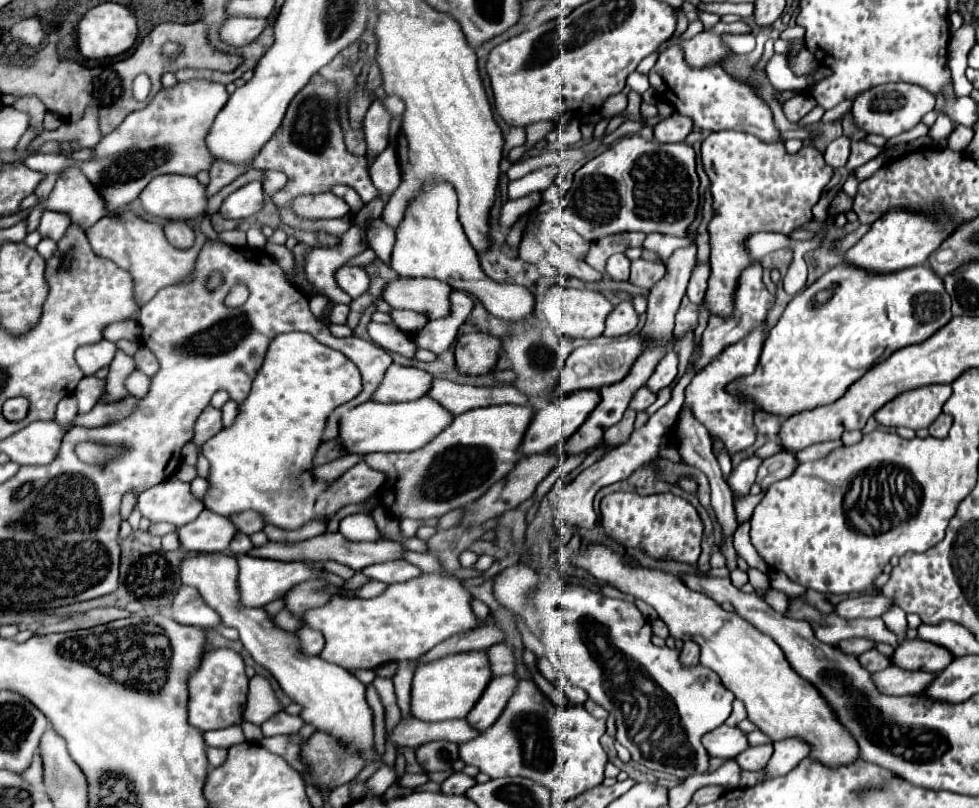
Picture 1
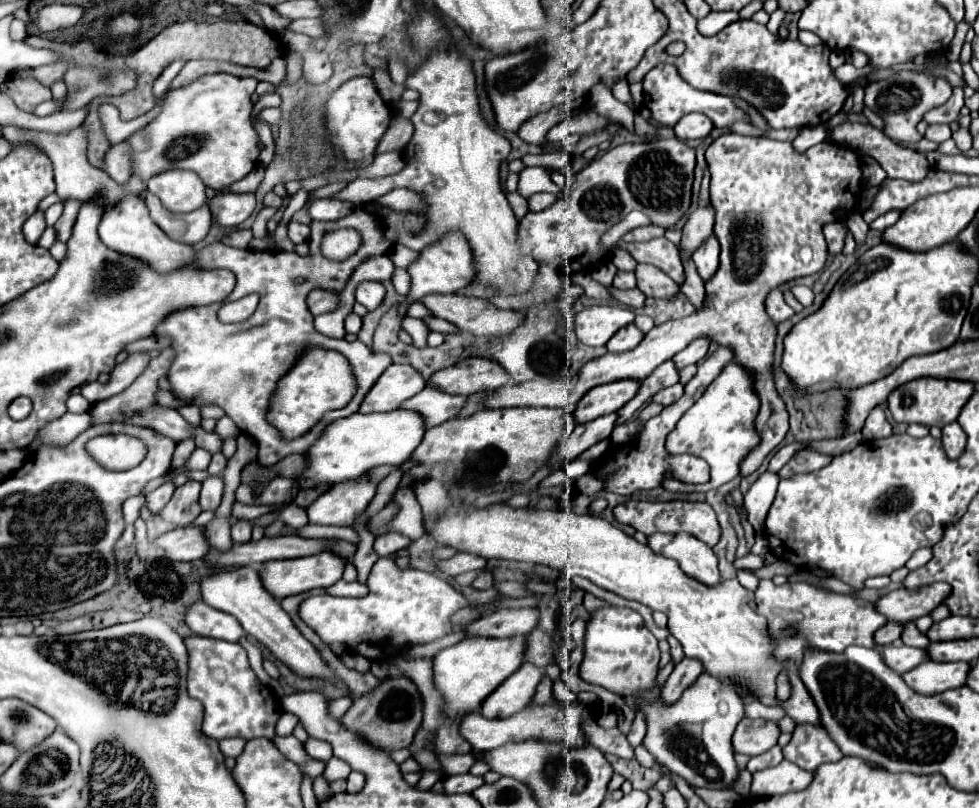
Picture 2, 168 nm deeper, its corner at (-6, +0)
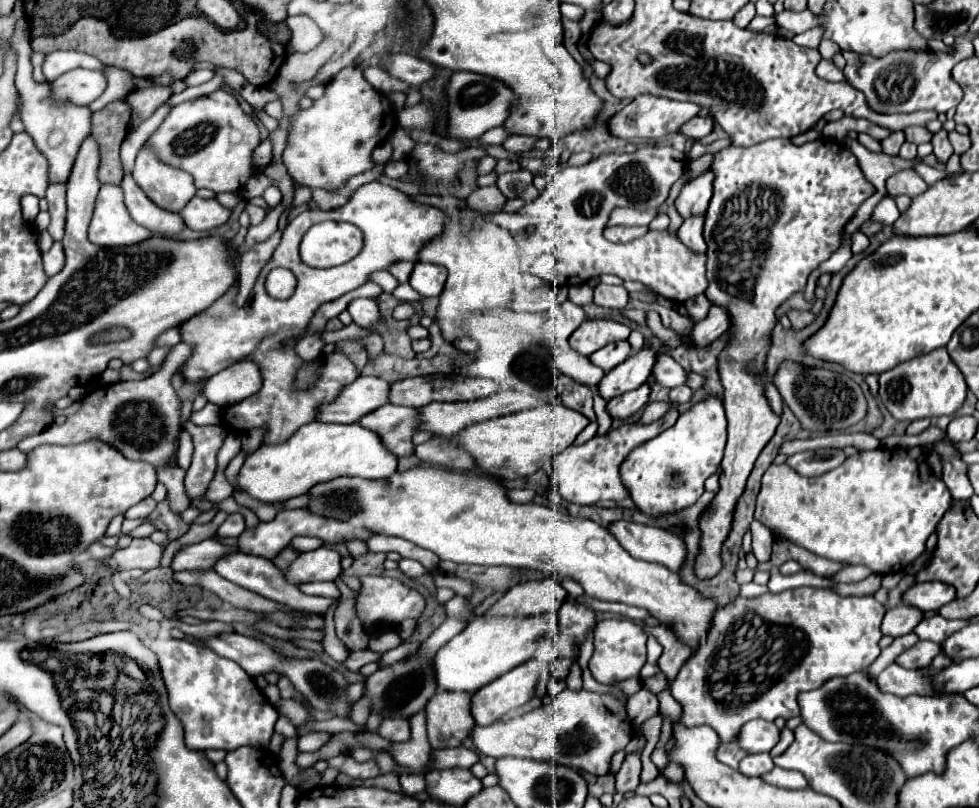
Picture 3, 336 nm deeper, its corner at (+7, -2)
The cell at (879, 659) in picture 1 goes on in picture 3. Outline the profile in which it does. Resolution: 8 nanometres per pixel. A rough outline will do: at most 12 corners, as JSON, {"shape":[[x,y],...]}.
{"shape":[[928,640],[904,650],[896,664],[906,670],[926,668],[940,654]]}

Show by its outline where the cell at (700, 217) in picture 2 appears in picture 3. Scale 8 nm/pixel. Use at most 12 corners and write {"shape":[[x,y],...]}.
{"shape":[[708,170],[682,188],[674,206],[686,220],[704,216],[712,198]]}

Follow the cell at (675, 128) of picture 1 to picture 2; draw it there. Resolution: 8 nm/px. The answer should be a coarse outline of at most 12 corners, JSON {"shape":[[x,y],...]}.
{"shape":[[693,112],[675,124],[681,140],[705,138],[715,128],[705,114]]}

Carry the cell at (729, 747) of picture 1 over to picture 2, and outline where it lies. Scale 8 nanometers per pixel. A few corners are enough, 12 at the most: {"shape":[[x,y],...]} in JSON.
{"shape":[[743,718],[733,748],[759,756],[777,744],[779,724]]}

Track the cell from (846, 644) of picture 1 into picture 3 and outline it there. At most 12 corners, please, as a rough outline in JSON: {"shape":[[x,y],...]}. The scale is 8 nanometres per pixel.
{"shape":[[900,604],[884,614],[884,636],[912,632],[920,610]]}

